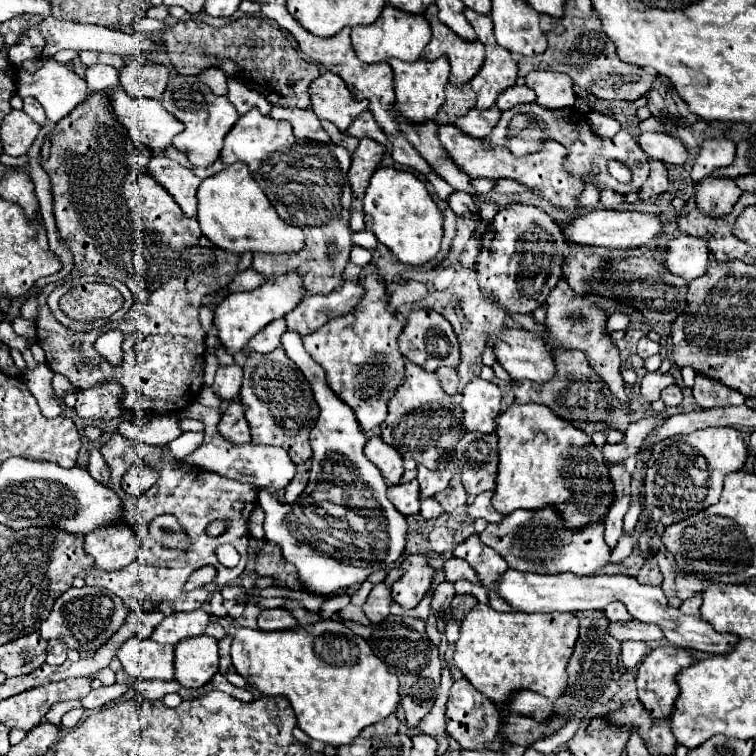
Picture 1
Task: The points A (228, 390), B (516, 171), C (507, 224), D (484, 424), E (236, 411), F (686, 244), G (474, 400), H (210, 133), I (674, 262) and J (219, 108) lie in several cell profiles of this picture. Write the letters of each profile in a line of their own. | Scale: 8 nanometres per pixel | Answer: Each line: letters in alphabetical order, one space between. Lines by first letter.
A
B
C
D G
E
F I
H J

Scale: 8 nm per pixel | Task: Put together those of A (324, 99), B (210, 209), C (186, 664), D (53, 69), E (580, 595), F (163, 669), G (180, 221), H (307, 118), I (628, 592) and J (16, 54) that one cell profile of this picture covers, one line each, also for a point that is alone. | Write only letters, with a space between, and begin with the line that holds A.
A
B
C
D
E I
F
G
H
J

